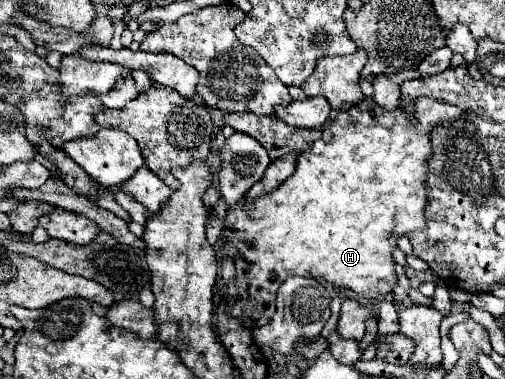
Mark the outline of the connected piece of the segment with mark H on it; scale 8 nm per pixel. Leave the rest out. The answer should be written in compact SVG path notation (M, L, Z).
M369 97L369 99L363 99L359 105L351 107L349 111L341 111L323 131L323 137L317 139L313 143L313 147L309 147L307 151L303 151L299 157L297 157L297 167L295 167L295 173L283 181L283 185L279 185L277 189L257 197L253 201L251 207L247 207L245 203L239 203L235 207L229 207L227 209L227 215L225 215L225 227L221 231L221 237L223 237L223 245L221 245L221 257L229 255L233 261L235 261L235 281L223 281L219 279L215 283L215 291L219 293L221 301L225 301L225 311L235 317L243 327L247 329L253 329L253 327L263 327L267 325L267 321L273 317L275 313L275 295L277 295L277 289L281 287L281 283L291 277L291 275L299 275L299 277L313 277L313 279L325 279L329 285L337 285L341 289L351 289L355 291L359 297L365 297L365 299L377 299L377 297L383 297L387 293L393 291L393 287L397 285L397 277L395 277L395 269L393 269L393 255L391 251L397 247L397 239L409 231L415 231L415 229L425 229L427 227L427 221L423 217L423 209L427 205L427 189L425 189L425 175L427 175L427 161L431 157L431 141L429 141L429 133L435 125L447 121L447 119L459 119L463 117L463 111L459 107L453 107L453 105L447 105L447 103L439 103L435 99L429 99L429 97L421 97L417 99L415 103L417 107L417 113L415 113L415 121L409 121L409 117L405 115L403 109L395 109L391 113L387 113L385 109L379 109L379 105L375 105L375 101Z

